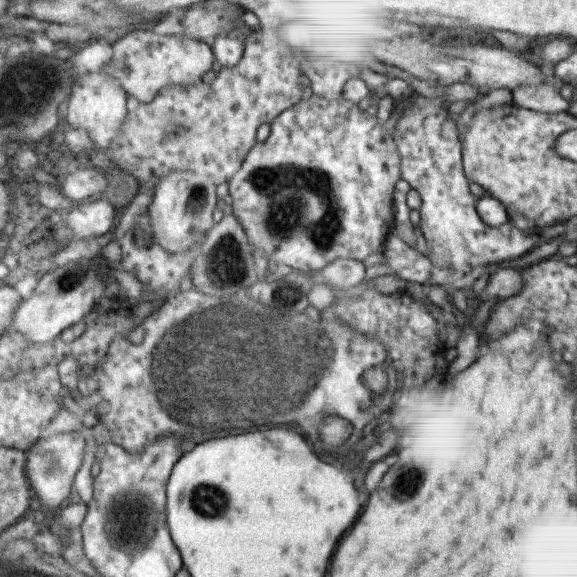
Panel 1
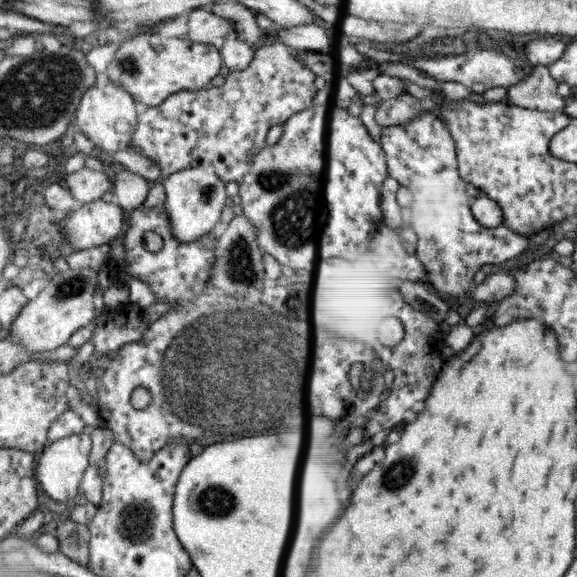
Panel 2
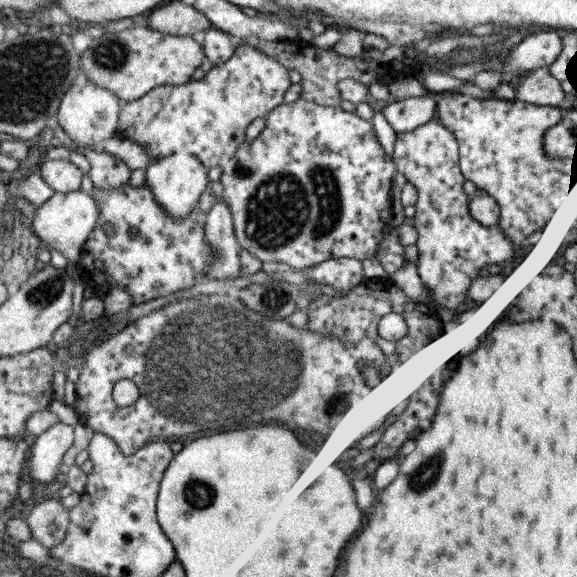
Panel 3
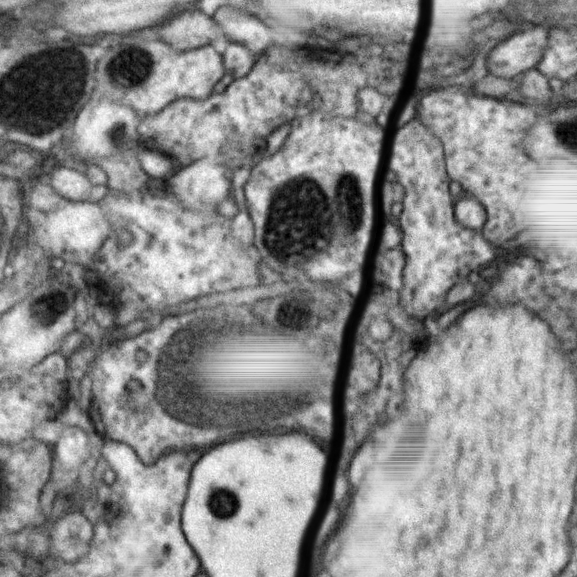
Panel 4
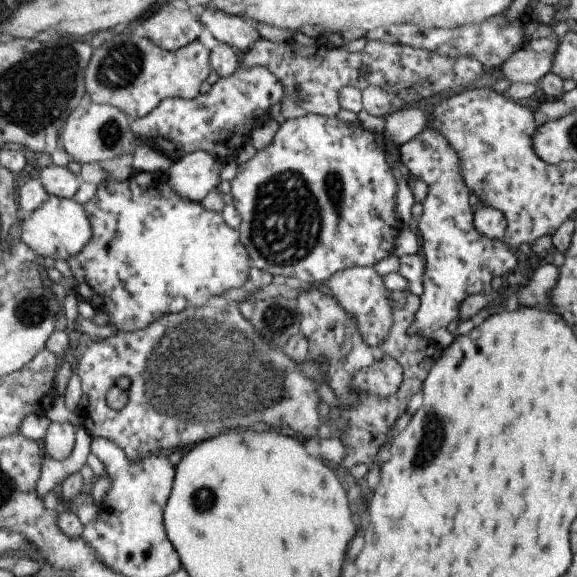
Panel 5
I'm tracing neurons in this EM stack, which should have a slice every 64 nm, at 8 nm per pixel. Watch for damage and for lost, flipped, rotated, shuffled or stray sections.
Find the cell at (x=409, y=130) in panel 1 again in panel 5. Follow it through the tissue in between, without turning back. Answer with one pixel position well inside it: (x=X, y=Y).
(x=458, y=262)

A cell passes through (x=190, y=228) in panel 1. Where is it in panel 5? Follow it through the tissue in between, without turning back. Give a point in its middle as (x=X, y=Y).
(x=194, y=175)

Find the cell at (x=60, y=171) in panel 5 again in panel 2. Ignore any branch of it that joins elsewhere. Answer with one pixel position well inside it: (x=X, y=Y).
(x=86, y=186)

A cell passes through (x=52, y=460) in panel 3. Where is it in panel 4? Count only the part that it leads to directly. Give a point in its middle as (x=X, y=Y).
(x=70, y=452)

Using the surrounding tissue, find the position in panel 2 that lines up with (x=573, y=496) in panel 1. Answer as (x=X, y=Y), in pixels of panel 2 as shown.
(x=567, y=495)

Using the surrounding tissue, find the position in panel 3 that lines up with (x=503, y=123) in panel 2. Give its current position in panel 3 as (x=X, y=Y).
(x=503, y=120)

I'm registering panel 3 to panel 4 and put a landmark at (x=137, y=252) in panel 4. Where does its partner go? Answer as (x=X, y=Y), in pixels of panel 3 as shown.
(x=121, y=244)

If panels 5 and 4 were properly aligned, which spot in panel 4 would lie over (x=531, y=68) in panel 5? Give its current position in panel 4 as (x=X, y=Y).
(x=514, y=64)

